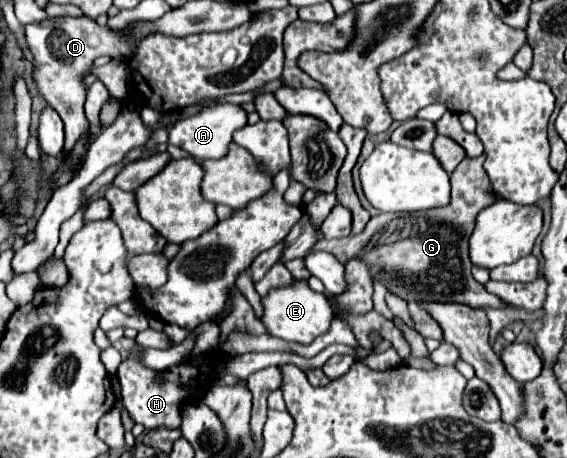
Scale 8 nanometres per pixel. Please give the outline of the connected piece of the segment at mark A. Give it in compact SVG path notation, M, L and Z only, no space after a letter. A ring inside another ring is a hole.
M231 103L209 105L203 107L199 113L177 121L169 129L169 143L181 147L183 151L187 151L197 159L221 159L223 153L227 153L227 145L231 143L233 131L243 127L245 123L247 123L247 113L239 105L231 105Z

